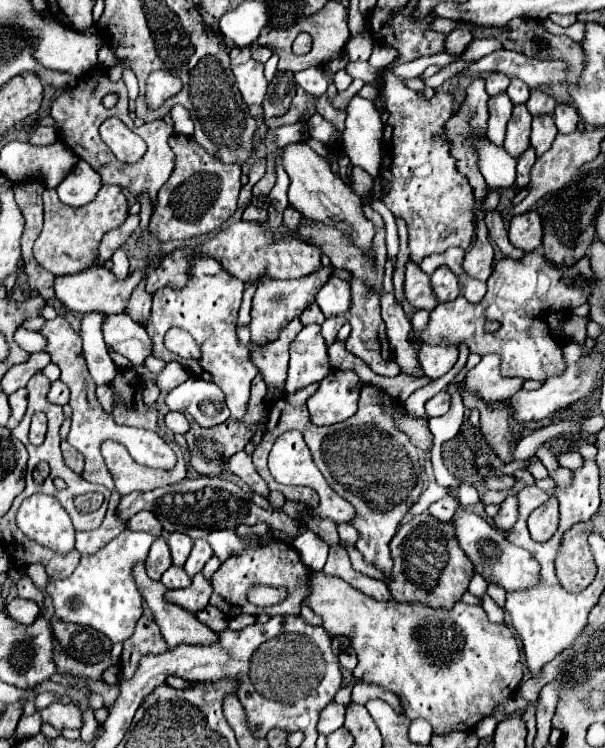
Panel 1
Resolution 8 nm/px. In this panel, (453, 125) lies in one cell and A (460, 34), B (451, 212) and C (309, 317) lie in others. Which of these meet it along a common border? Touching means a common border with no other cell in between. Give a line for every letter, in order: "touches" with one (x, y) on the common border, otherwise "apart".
A: apart
B: touches (454, 157)
C: apart

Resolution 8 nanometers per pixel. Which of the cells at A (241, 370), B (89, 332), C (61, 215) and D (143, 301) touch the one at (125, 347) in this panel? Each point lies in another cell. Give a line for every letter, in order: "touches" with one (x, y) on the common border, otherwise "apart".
A: touches (150, 339)
B: touches (102, 332)
C: apart
D: touches (133, 320)

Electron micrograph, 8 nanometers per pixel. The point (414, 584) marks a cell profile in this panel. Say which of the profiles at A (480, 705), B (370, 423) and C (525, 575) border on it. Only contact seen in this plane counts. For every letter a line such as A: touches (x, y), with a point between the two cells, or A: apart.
A: touches (425, 604)
B: touches (389, 552)
C: touches (461, 547)

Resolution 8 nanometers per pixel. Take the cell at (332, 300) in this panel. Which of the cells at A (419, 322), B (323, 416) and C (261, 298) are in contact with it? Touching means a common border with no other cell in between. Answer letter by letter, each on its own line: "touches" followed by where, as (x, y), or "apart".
A: apart
B: apart
C: touches (321, 287)

